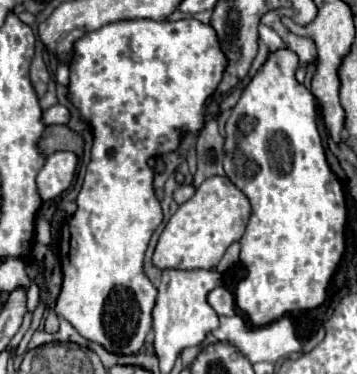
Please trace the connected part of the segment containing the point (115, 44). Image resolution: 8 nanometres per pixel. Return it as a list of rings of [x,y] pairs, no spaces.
[[[125,20],[125,22],[115,22],[115,24],[107,24],[97,32],[89,32],[85,34],[81,40],[75,42],[75,56],[73,62],[69,66],[71,70],[71,84],[69,84],[69,94],[73,104],[81,110],[81,116],[85,118],[85,122],[91,124],[93,128],[93,150],[91,150],[91,162],[87,166],[87,176],[85,176],[85,184],[77,196],[77,212],[73,214],[73,218],[63,226],[61,230],[61,266],[63,266],[63,286],[61,286],[61,294],[57,298],[55,304],[55,312],[69,320],[71,326],[87,340],[101,344],[107,352],[113,354],[123,354],[123,356],[137,356],[139,350],[145,344],[145,338],[151,332],[151,312],[155,306],[155,298],[157,298],[157,288],[149,282],[149,278],[143,274],[143,254],[145,248],[155,232],[155,228],[161,224],[163,220],[163,212],[159,206],[159,200],[155,198],[155,192],[151,190],[151,182],[153,182],[153,170],[149,168],[147,160],[151,156],[157,154],[167,154],[171,150],[179,148],[179,132],[187,130],[187,132],[199,132],[203,128],[203,118],[205,118],[205,102],[207,98],[213,94],[213,90],[217,88],[223,72],[227,66],[227,58],[221,52],[219,40],[215,30],[209,24],[201,24],[197,20],[179,20],[179,22],[155,22],[155,20]]]

